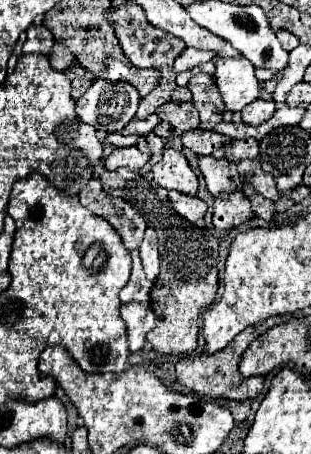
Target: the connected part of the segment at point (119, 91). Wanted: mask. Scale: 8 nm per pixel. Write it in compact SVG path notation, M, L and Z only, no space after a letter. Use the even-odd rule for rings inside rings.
M95 80L77 100L75 112L101 132L121 132L135 116L139 100L139 92L129 82Z

